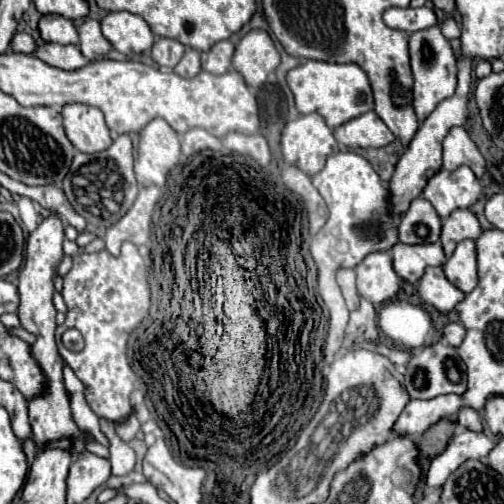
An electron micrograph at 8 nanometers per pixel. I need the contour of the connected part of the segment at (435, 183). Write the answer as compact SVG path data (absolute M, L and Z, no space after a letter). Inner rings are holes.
M467 168L437 172L425 186L423 198L427 198L441 218L447 218L457 208L469 208L477 202L481 194L481 184L477 176Z

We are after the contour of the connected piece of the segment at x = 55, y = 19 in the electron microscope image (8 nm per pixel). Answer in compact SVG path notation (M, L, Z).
M45 14L39 20L39 32L45 42L59 42L59 44L79 44L77 26L73 20L57 16L57 14Z

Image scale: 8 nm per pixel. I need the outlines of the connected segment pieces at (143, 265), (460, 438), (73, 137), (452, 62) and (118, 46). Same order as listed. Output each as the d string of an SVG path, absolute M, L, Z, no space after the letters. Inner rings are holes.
M131 242L123 244L119 256L113 256L107 250L93 254L75 254L73 268L63 278L61 294L69 308L65 324L57 328L57 346L63 360L89 388L85 392L85 398L97 416L103 416L111 422L127 418L133 412L129 396L137 388L139 378L131 370L125 350L129 334L149 312L147 262L139 254L137 246ZM69 328L77 328L83 334L85 348L81 352L71 352L63 346L61 336Z
M457 426L453 430L453 436L447 444L447 448L431 460L431 466L425 476L425 484L429 488L439 488L445 484L451 472L455 472L463 462L475 458L483 460L489 450L499 442L499 436L487 436L485 432L475 434L471 430L463 430L463 426Z
M67 104L61 110L67 138L79 152L101 152L113 144L103 112L87 104Z
M431 26L425 32L413 32L409 38L409 54L411 54L411 70L415 78L413 108L419 122L423 122L441 100L453 96L457 86L457 60L449 46L449 40L441 34L439 26Z
M109 12L101 20L101 30L113 48L127 56L151 50L155 40L149 24L141 16L129 12Z

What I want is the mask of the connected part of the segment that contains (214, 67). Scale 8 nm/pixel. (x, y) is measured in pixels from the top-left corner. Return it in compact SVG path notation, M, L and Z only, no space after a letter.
M223 40L217 42L209 52L201 54L201 64L203 70L211 72L211 74L225 74L231 70L231 58L233 58L233 42L231 40Z

